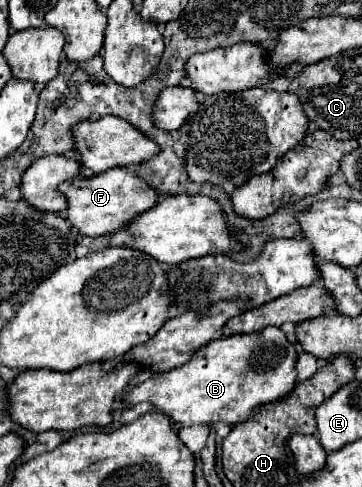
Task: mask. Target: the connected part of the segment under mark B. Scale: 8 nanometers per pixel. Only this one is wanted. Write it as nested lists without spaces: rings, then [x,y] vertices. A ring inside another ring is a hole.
[[[268,326],[254,334],[236,334],[218,338],[202,346],[184,366],[170,372],[152,374],[142,384],[122,394],[128,408],[148,402],[158,412],[166,414],[170,422],[180,426],[194,424],[238,424],[250,418],[254,408],[278,402],[296,386],[296,350],[280,328]]]

